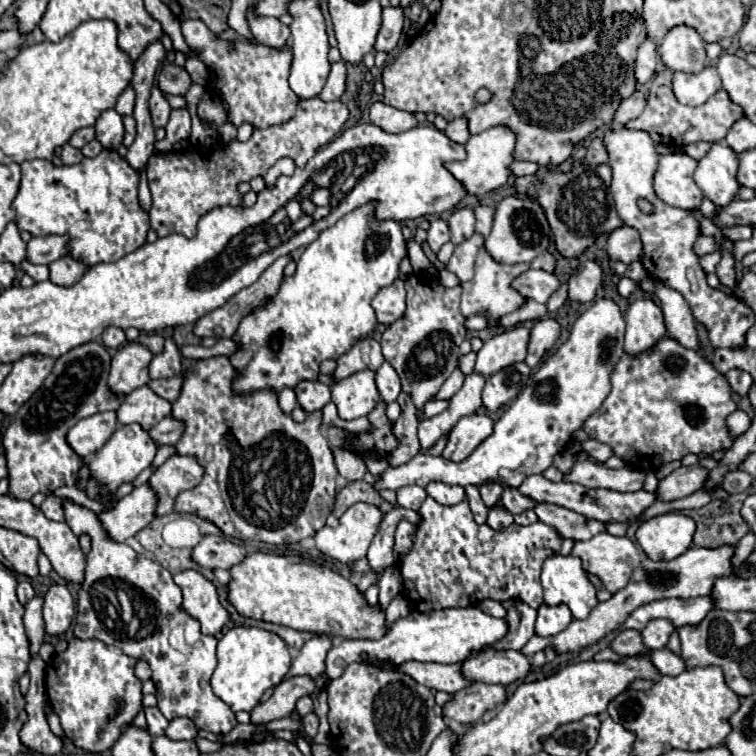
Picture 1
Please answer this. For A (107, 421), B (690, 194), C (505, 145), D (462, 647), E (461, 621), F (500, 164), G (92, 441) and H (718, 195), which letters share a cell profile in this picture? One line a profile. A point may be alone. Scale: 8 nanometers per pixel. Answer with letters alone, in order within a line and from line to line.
A G
B
C F
D E
H

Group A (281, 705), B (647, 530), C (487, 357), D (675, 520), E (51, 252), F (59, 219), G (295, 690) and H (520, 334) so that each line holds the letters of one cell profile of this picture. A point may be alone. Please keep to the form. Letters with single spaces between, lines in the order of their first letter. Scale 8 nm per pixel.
A G
B D
C H
E
F

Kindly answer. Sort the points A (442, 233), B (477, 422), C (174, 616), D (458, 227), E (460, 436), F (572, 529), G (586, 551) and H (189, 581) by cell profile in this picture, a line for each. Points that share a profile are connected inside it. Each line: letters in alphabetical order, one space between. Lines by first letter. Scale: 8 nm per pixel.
A
B E
C
D
F
G
H

